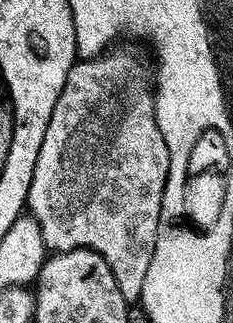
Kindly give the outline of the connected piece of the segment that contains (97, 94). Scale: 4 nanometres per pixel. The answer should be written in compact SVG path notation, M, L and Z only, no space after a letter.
M119 47L73 63L54 113L50 113L42 149L38 149L26 207L32 219L38 221L49 252L88 247L98 253L110 265L122 297L132 305L139 300L142 285L146 285L146 273L158 241L162 197L168 182L168 150L156 124L149 64L147 67L134 52Z

